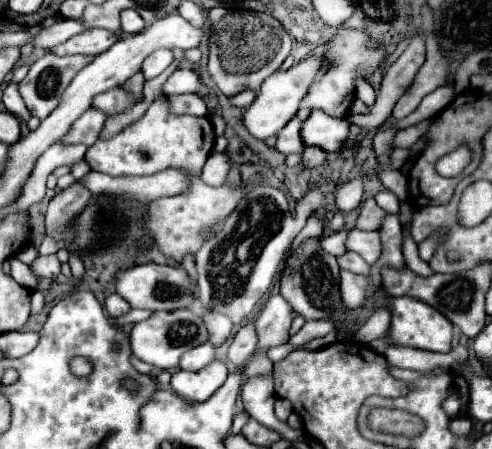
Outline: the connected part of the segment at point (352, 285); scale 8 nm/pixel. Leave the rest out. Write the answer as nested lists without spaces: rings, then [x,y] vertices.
[[[342,269],[340,271],[340,297],[346,309],[362,307],[366,301],[366,279],[362,279],[362,275]]]

